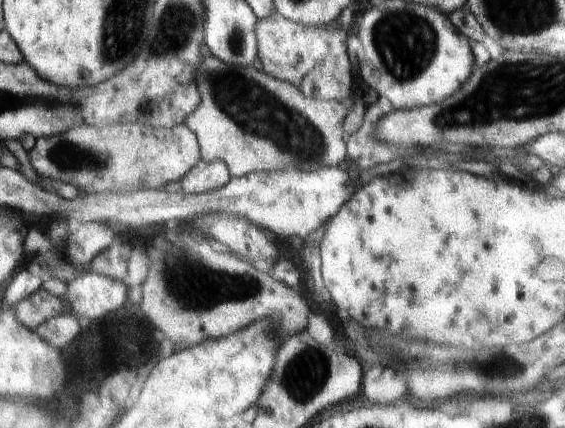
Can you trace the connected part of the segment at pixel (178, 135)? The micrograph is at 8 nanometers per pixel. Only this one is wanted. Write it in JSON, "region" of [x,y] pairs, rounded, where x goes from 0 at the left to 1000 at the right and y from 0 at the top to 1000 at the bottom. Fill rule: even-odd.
{"region":[[[246,285],[196,297],[143,287],[108,318],[69,322],[53,362],[73,411],[106,418],[158,456],[242,446],[246,437],[285,444],[324,418],[342,386],[352,383],[347,315],[326,290],[308,299],[269,299]]]}

